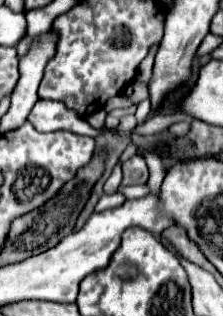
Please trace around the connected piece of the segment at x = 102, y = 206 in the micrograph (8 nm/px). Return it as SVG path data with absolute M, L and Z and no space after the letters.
M119 193L113 195L104 194L95 206L95 212L102 212L110 208L119 207L126 201L126 198Z

